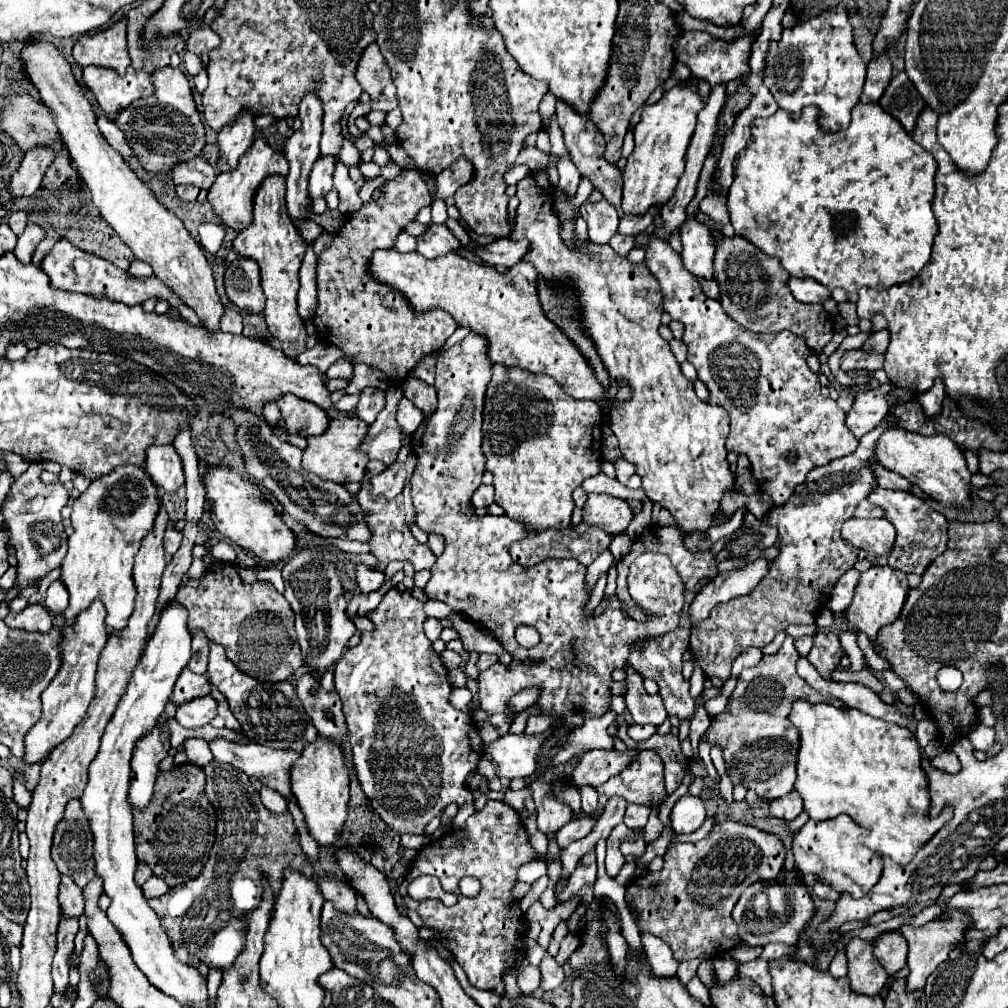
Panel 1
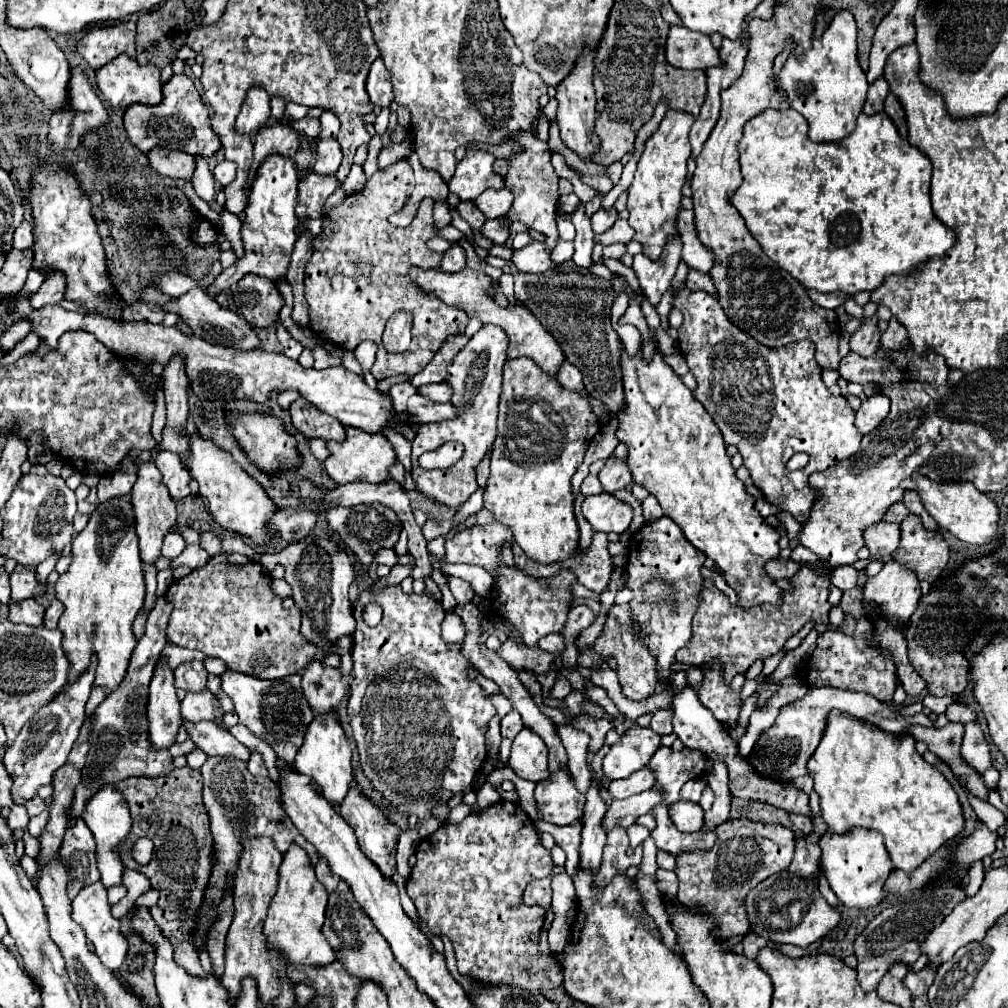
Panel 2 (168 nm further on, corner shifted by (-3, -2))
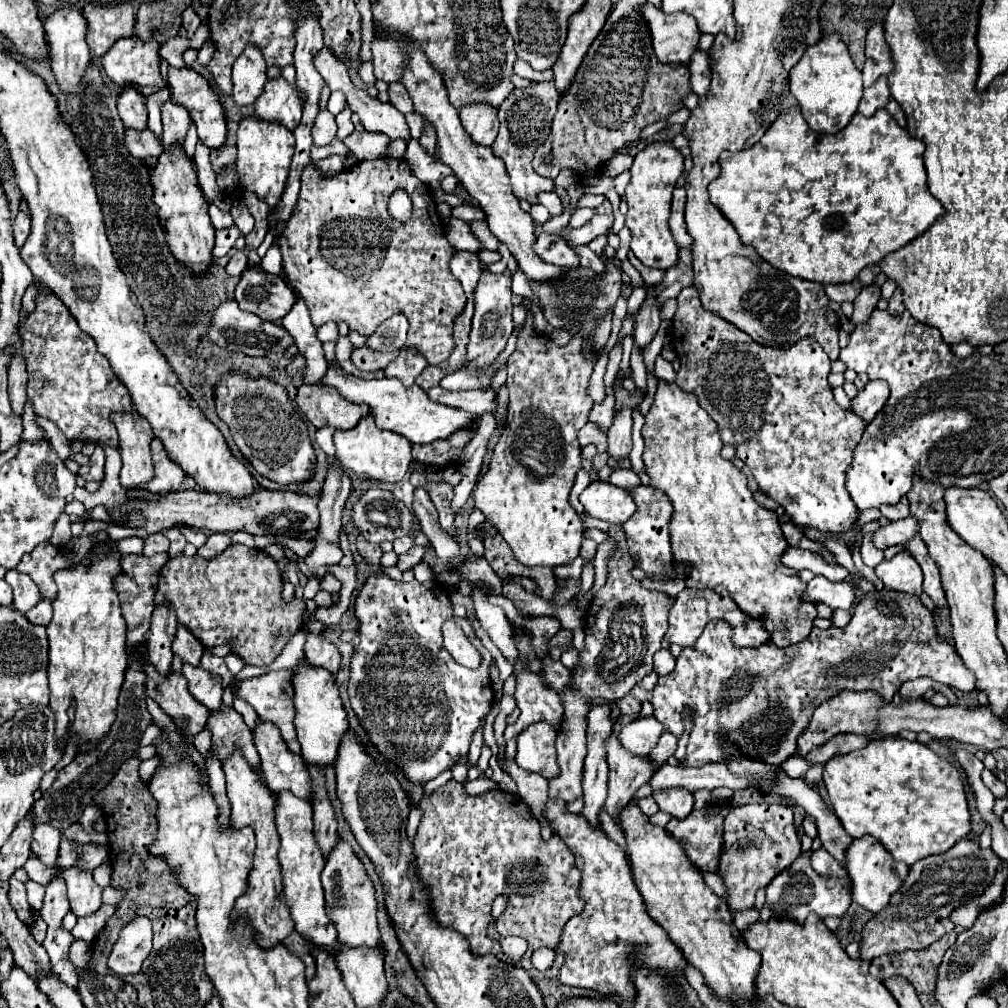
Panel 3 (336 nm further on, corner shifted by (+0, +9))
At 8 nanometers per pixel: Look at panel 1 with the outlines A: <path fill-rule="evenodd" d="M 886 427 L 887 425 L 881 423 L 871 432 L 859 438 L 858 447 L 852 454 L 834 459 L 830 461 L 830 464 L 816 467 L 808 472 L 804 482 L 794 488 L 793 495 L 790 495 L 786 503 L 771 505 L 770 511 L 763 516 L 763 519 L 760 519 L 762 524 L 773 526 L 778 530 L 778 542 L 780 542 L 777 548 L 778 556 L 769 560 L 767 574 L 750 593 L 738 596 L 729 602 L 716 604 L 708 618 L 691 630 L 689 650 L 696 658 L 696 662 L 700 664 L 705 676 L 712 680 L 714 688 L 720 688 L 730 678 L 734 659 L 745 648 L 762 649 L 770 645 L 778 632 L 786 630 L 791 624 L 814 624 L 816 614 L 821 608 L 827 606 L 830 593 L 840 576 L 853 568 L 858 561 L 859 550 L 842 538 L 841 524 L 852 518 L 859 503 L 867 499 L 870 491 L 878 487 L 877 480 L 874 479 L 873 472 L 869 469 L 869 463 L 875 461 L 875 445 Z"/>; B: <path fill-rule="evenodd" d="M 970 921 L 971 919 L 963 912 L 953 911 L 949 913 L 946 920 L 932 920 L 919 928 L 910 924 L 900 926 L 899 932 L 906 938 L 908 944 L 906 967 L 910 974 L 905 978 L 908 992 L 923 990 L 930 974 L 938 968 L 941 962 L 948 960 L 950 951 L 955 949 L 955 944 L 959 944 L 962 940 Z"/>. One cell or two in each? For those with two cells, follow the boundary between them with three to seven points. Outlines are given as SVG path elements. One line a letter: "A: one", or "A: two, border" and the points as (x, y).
A: one
B: one

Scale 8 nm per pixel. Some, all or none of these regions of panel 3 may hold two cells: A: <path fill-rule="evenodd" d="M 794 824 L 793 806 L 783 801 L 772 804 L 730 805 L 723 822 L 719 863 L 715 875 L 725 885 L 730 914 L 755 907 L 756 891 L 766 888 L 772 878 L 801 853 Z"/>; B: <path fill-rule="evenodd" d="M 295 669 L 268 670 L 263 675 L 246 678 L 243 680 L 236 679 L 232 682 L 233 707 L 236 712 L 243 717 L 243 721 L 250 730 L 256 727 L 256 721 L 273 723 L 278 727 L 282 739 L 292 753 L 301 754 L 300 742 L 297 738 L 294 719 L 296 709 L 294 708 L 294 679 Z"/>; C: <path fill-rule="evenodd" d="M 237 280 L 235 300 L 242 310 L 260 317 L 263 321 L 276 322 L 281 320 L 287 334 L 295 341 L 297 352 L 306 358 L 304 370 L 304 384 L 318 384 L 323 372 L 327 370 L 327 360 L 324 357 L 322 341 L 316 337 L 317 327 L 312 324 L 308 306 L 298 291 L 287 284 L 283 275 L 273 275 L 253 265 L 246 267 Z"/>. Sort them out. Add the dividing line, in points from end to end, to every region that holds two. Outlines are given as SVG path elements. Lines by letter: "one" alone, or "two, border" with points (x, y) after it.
A: one
B: two, border (233, 689), (234, 693), (256, 713), (258, 719)
C: two, border (294, 290), (295, 298), (293, 305), (280, 319)

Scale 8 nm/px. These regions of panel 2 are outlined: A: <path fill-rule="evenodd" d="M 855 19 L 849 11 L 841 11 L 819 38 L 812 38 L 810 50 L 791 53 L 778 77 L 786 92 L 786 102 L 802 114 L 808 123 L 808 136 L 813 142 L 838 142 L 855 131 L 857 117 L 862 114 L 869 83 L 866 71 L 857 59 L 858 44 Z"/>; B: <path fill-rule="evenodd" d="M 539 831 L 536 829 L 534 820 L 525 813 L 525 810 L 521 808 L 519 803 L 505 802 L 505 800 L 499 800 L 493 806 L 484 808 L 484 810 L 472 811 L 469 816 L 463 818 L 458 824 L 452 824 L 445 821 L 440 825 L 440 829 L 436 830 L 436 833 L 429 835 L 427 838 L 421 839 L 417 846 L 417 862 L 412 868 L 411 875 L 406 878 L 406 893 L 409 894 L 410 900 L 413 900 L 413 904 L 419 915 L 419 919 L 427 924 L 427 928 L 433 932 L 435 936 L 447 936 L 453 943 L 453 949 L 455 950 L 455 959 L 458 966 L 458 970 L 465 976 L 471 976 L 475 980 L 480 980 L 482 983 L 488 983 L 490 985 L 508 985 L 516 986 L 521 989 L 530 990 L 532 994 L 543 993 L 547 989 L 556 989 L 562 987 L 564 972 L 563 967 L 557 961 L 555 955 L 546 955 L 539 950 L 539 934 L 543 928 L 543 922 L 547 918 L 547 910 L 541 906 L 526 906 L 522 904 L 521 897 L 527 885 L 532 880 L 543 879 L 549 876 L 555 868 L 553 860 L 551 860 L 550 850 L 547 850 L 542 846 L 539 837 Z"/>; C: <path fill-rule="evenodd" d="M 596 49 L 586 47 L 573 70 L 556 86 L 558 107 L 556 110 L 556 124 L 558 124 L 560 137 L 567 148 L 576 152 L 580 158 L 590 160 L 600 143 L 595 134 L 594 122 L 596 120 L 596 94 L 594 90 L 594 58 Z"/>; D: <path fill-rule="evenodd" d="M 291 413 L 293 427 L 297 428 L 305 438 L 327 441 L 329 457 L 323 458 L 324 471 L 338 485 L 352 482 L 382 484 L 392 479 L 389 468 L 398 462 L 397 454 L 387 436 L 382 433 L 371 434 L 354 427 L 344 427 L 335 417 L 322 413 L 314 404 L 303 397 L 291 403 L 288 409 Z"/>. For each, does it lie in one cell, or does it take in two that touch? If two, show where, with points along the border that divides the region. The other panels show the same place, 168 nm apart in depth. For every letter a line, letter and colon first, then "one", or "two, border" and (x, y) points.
A: one
B: one
C: one
D: two, border (346, 427), (345, 437), (342, 441), (327, 441)

